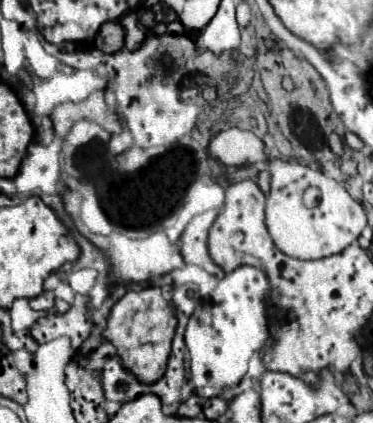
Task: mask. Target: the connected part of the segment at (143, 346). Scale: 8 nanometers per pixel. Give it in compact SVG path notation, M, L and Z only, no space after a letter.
M147 286L141 290L129 290L113 308L107 318L107 328L101 332L117 348L117 356L125 370L129 370L139 382L153 384L157 382L167 368L171 354L171 340L175 334L177 318L171 304L161 296L161 290Z

